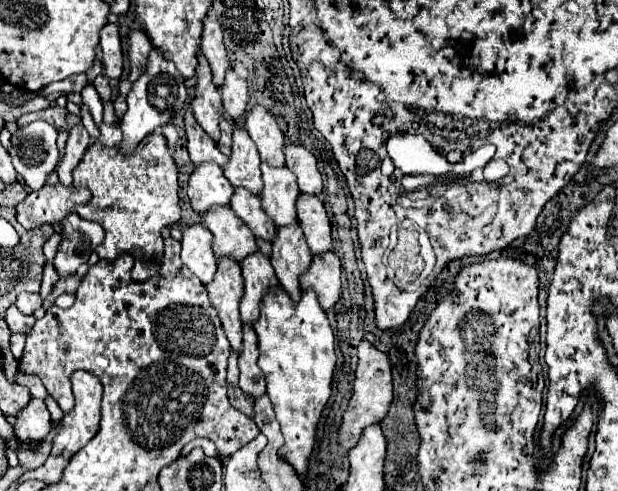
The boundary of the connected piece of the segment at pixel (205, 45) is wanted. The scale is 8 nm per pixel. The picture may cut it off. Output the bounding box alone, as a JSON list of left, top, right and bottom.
[202,17,232,87]

